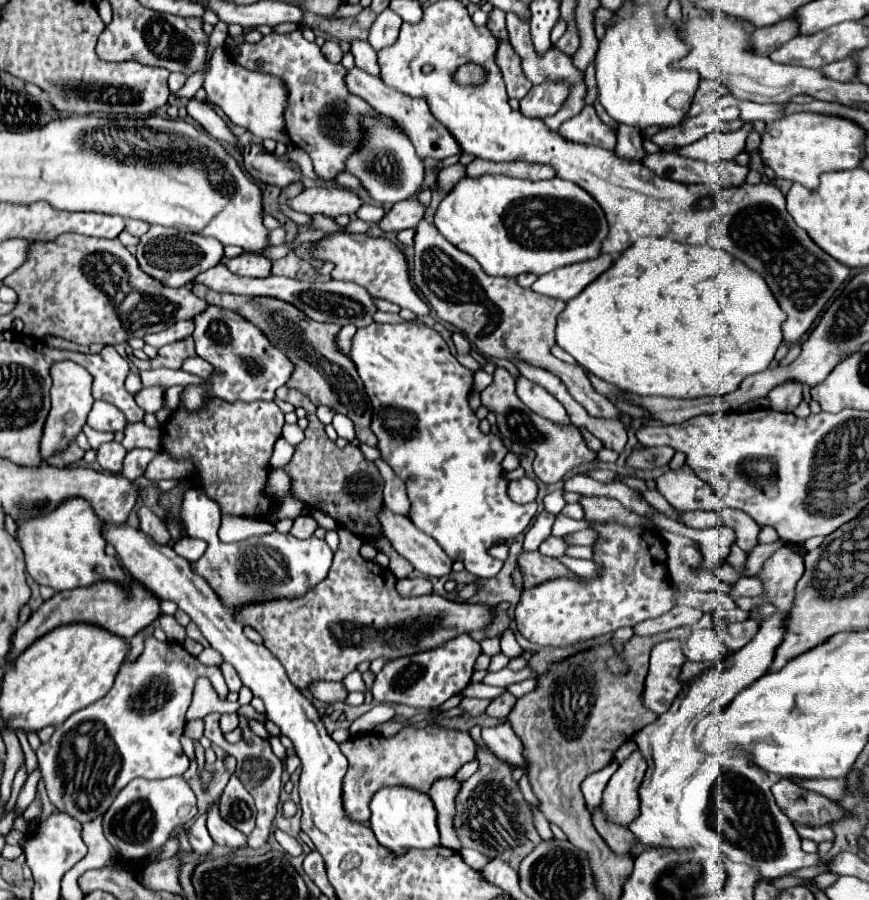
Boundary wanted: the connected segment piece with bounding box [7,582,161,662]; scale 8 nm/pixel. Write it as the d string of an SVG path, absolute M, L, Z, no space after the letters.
M137 582L131 584L129 594L121 592L117 584L93 584L93 588L75 588L69 592L57 592L53 598L45 600L25 624L21 624L15 630L11 638L11 650L7 654L7 662L13 662L13 658L23 654L35 640L39 640L41 636L63 624L97 624L99 628L127 640L145 626L149 626L159 614L161 614L159 598L147 594Z

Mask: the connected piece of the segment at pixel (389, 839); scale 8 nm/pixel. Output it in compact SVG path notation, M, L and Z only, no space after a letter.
M387 786L381 788L371 800L371 830L377 840L393 850L395 854L403 854L409 848L435 848L439 846L439 826L437 826L437 810L429 794L419 792L409 786Z

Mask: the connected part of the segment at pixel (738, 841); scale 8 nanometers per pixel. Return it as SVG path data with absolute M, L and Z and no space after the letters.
M783 612L763 620L753 642L737 650L725 662L718 660L718 666L687 680L671 708L633 736L641 754L649 760L647 774L639 786L639 816L629 824L629 830L641 842L641 846L633 848L635 856L649 844L663 848L699 846L699 810L703 810L707 824L723 838L725 856L751 866L763 878L777 878L803 866L821 864L817 854L805 854L801 850L801 836L775 804L771 786L781 776L761 772L761 768L745 756L729 756L728 752L727 756L723 752L701 754L694 737L699 734L703 738L711 716L767 672L773 652L783 638L783 624Z

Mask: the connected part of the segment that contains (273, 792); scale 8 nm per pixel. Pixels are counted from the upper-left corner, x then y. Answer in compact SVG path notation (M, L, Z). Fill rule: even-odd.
M239 716L239 728L241 728L241 740L237 744L231 744L231 754L237 760L237 778L243 782L243 786L249 790L249 794L255 798L257 804L257 826L255 830L247 836L247 846L249 848L261 848L263 844L267 844L267 834L271 832L273 826L273 818L277 814L277 804L279 804L279 790L281 790L281 772L283 772L283 764L281 760L277 760L277 756L271 752L271 746L267 740L259 738L257 734L253 734L253 730L249 728L249 720L245 716Z

